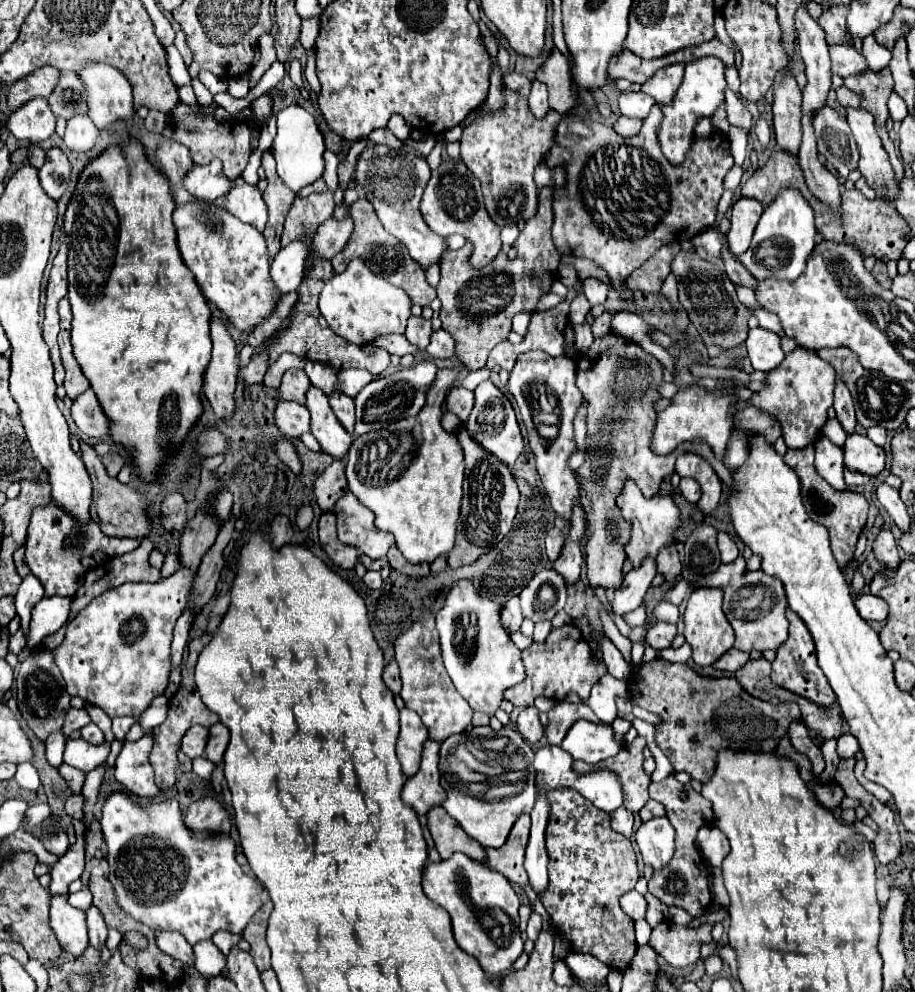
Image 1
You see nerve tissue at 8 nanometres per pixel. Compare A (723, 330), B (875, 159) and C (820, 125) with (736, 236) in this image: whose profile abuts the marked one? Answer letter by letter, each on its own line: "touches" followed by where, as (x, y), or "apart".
A: apart
B: apart
C: apart

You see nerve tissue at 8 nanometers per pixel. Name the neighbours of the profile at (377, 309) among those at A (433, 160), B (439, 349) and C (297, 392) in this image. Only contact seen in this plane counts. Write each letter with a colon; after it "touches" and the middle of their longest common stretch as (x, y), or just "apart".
A: apart
B: apart
C: apart

